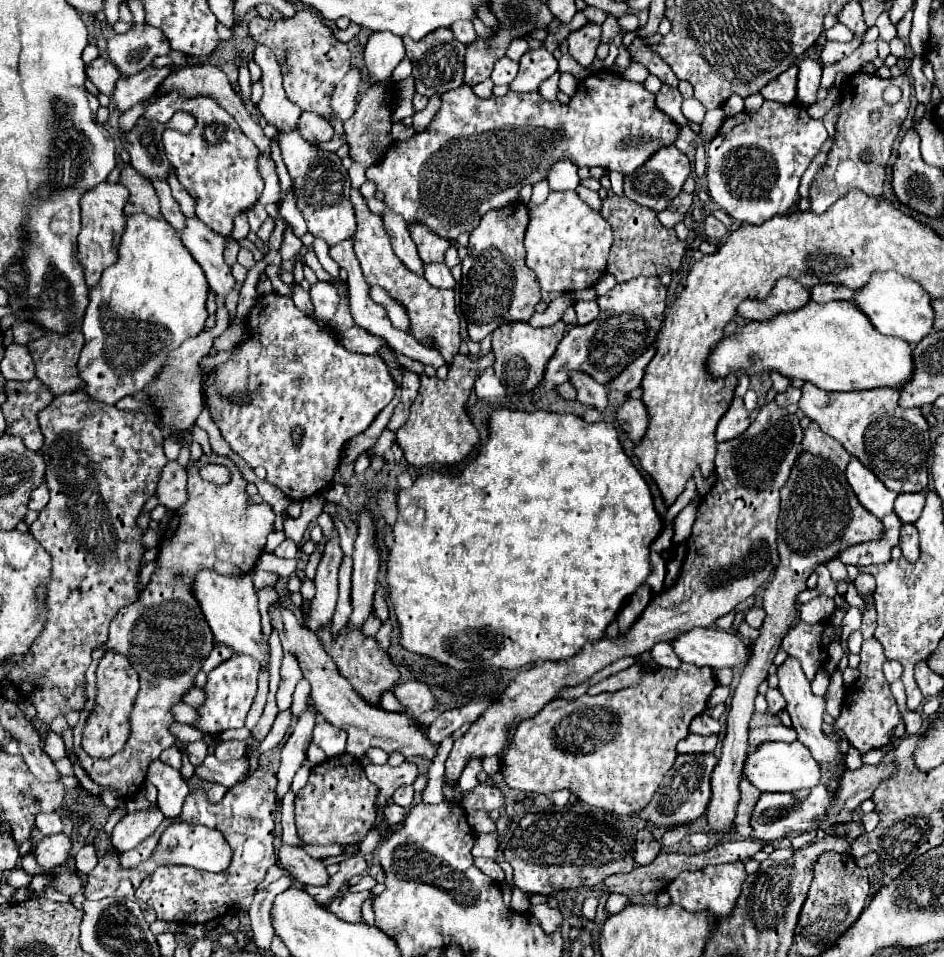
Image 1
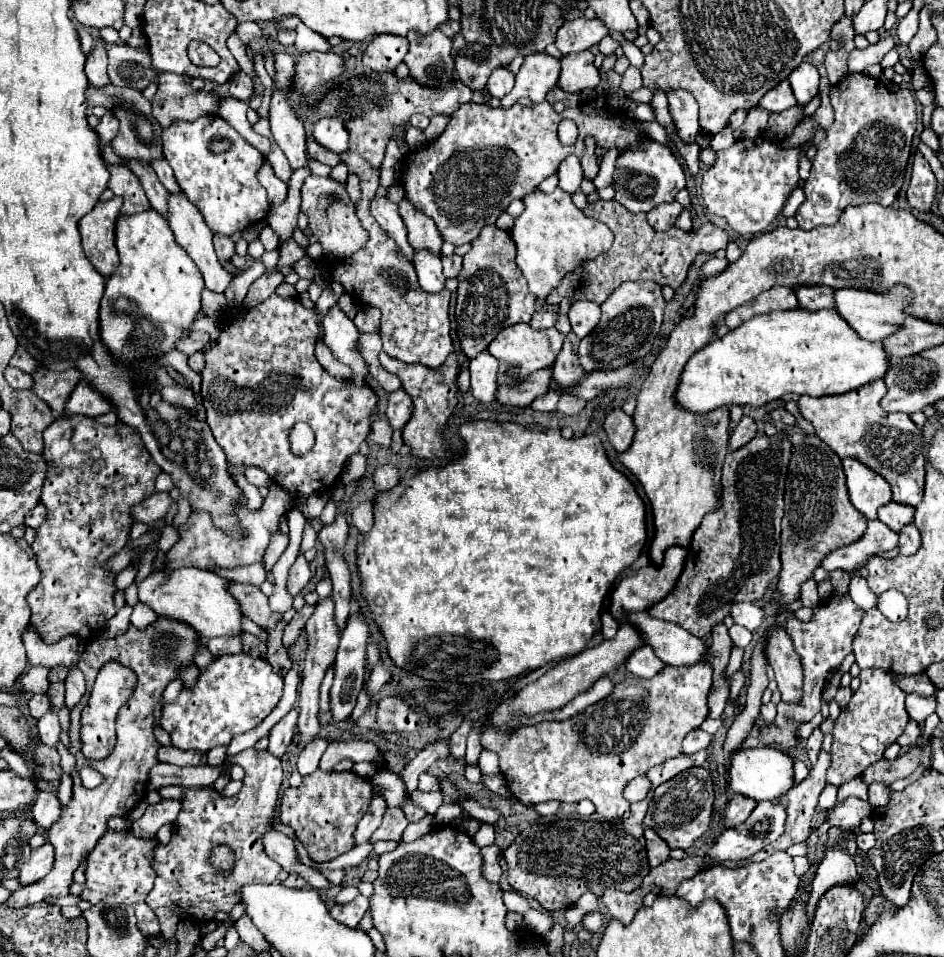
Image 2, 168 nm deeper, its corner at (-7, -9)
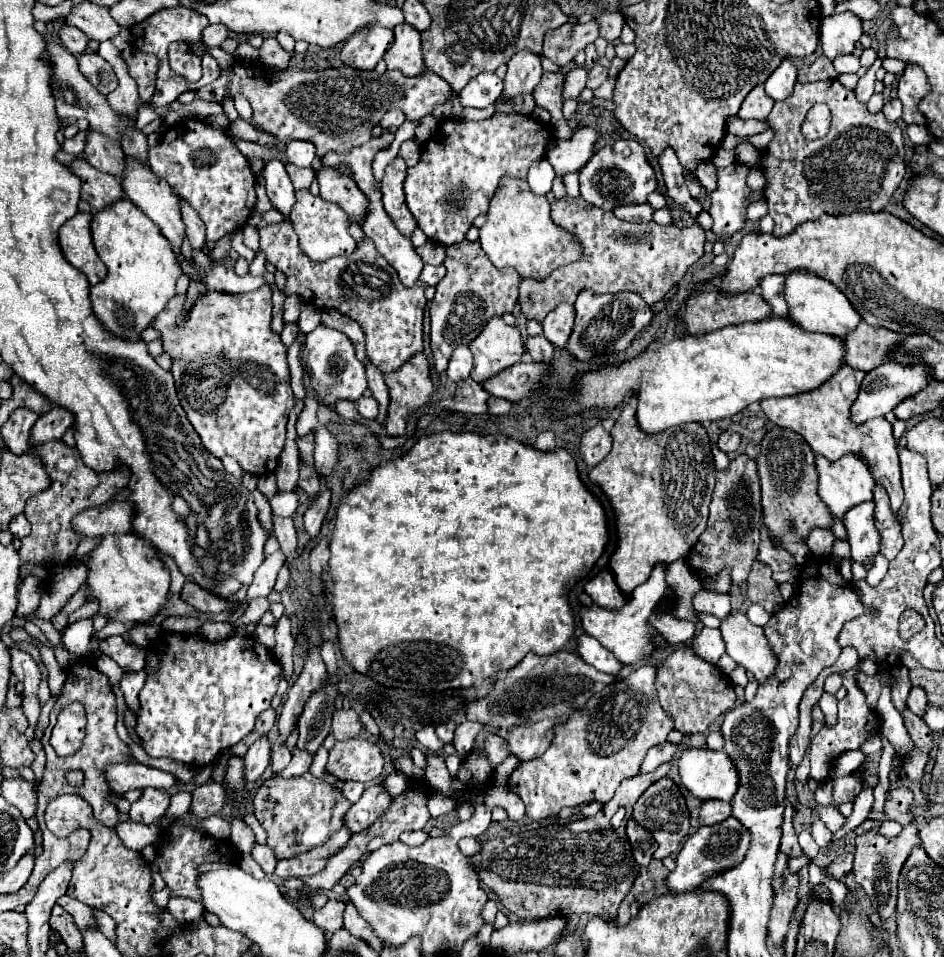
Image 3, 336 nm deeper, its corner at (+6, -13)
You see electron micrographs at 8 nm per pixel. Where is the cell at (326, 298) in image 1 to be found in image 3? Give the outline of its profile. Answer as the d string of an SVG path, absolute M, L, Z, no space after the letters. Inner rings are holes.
M317 326L311 334L307 334L303 350L301 350L301 362L303 362L305 372L309 374L311 388L329 406L335 406L337 400L357 402L367 388L365 366L357 360L351 340L339 330L333 330L327 326Z

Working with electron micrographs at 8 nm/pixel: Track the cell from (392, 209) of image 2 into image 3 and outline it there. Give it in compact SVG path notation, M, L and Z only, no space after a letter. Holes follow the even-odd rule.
M321 168L317 172L317 180L321 186L321 198L327 202L335 202L339 204L349 216L359 216L365 214L365 194L353 184L353 180L335 170L335 168Z

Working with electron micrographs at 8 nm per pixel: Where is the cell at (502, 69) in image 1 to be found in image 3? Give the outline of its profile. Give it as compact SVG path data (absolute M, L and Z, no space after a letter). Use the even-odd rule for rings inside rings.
M479 74L467 82L467 86L459 92L461 106L471 108L485 108L493 104L503 90L503 80L497 74Z

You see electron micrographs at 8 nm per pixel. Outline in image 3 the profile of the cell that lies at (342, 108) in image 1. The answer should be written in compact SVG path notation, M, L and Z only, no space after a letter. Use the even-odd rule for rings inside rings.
M293 140L285 148L285 156L287 156L289 164L293 164L297 168L307 168L307 166L311 166L311 162L315 158L315 148L309 142Z

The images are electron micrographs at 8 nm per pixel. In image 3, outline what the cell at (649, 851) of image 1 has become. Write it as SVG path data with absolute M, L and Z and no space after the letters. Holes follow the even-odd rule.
M633 818L627 820L627 838L633 850L633 858L637 860L639 866L647 866L653 858L653 852L657 850L657 842L651 836L649 830L639 826Z

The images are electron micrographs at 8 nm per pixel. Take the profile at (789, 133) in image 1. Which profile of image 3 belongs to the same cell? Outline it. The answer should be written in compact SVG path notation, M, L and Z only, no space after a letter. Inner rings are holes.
M733 162L729 168L717 170L719 186L711 192L711 208L709 214L715 220L713 232L719 236L731 236L745 224L745 200L749 196L749 188L745 184L749 168Z

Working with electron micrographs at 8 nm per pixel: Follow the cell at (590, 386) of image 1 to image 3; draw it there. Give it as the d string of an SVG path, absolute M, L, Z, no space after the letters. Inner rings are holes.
M527 336L525 338L525 350L529 352L531 360L545 364L545 362L549 362L553 358L553 350L555 348L543 336Z

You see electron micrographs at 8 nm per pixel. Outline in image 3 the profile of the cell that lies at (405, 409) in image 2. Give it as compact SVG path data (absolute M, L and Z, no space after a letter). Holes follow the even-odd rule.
M359 398L359 402L357 402L357 410L359 410L359 414L363 416L363 418L377 418L377 414L379 414L379 404L377 404L377 400L375 398Z

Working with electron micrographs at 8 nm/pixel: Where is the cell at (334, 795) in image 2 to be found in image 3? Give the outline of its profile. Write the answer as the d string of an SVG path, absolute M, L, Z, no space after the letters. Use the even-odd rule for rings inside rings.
M309 772L295 778L273 776L261 784L253 798L253 814L265 828L267 846L275 852L277 860L293 858L317 844L325 844L325 840L343 826L343 816L349 806L351 802L343 798L341 790Z

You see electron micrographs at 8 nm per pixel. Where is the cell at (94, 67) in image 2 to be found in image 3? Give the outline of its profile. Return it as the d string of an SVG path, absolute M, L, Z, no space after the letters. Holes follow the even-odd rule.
M63 24L63 26L59 28L57 36L59 36L61 44L63 44L71 54L75 54L75 56L79 56L79 54L83 54L83 52L87 50L89 38L87 38L79 28L75 28L75 26Z

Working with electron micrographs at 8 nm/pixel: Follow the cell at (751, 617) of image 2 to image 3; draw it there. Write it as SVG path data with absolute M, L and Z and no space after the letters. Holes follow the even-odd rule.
M699 590L693 596L693 608L697 612L705 612L705 614L713 614L719 620L725 618L725 614L731 612L731 604L729 604L729 596L727 594L715 594L709 590Z

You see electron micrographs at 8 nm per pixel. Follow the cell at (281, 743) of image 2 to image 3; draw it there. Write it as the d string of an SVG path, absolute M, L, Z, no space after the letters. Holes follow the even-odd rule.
M263 736L259 740L255 740L251 744L251 748L247 750L247 754L243 756L243 764L245 764L245 770L243 770L243 780L247 784L255 782L263 772L265 768L269 766L269 740Z

